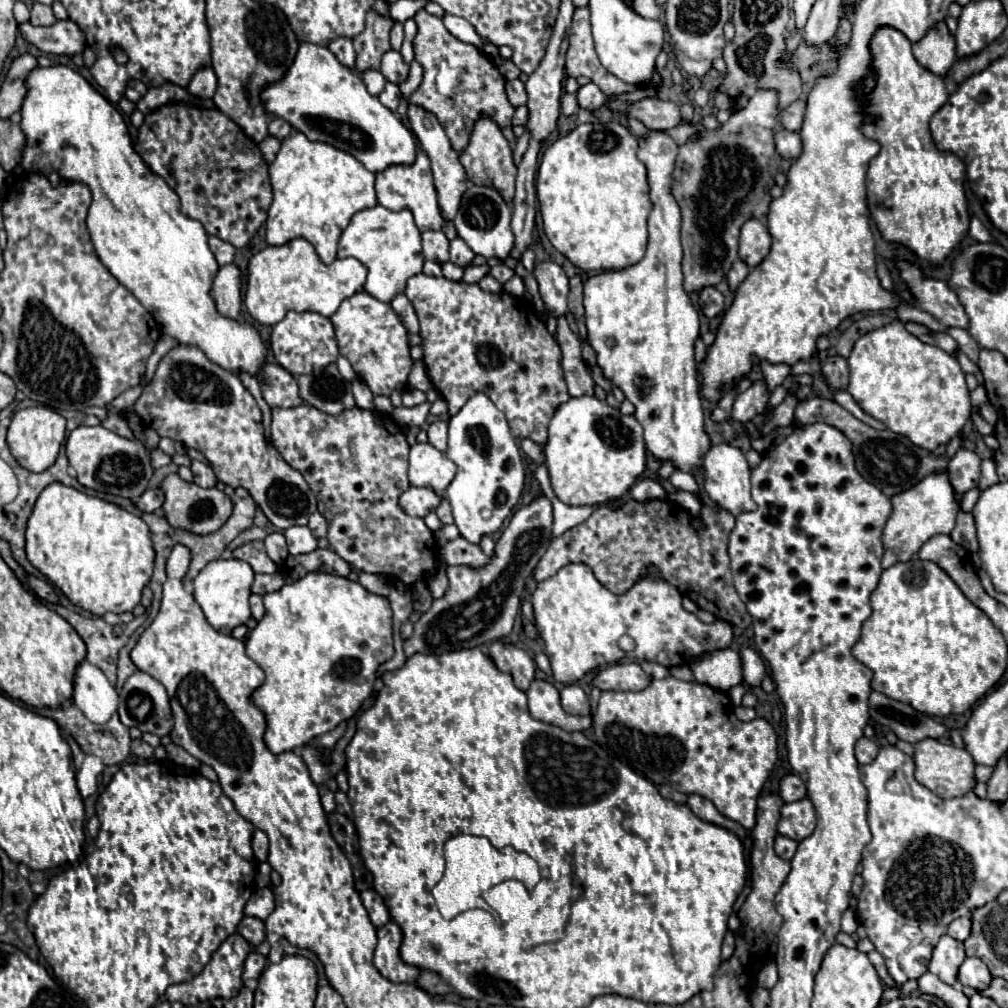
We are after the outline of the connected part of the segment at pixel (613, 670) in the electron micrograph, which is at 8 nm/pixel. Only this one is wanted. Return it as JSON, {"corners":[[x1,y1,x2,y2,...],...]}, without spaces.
{"corners":[[635,662,609,664,599,670,591,680,591,686,599,690,643,690,649,682,649,676]]}

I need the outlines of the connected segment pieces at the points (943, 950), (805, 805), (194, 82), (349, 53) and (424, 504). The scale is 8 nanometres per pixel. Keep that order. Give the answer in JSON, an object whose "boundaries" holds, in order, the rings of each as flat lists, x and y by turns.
{"boundaries":[[[941,936,939,944,933,950,933,958,929,964,929,972,937,974,945,984,957,986,959,984,959,966,967,958,965,948,959,940,953,940,951,936]],[[809,798,789,802,781,808,781,820,777,824,777,832,787,838,803,840,811,836,815,830,815,808]],[[205,66,201,70,195,72,195,76,191,78,189,82,189,92,195,94,195,96,201,96,201,98,213,98,215,94,215,88,217,88,217,76,213,72,213,68]],[[335,38,329,44,329,50,337,56,337,60,341,60,341,64,345,64,347,68,355,66,355,50,349,38]],[[411,486,407,492,401,494,401,508,405,508,405,512,409,512,411,516,425,518,429,512,433,512,441,504,441,500,443,498,431,488]]]}

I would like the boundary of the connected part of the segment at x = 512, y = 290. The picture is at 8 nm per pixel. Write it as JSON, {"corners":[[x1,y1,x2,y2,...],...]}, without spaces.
{"corners":[[515,274,511,280,503,285,503,290,509,294,521,297,526,291,523,279]]}

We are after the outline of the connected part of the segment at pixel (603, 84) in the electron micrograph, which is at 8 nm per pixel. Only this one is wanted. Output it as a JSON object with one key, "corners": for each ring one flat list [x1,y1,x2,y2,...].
{"corners":[[579,8,573,14,573,26,569,34,569,50,567,50,567,76,587,76,591,78,605,96,615,96,621,92,631,92,637,86,625,84,617,80,613,74,609,74,593,48,593,38,591,38,591,22,589,22,589,10]]}

